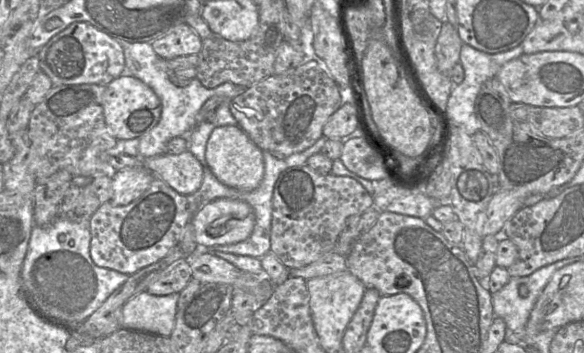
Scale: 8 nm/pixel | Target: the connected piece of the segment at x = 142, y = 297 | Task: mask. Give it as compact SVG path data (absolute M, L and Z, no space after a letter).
M142 291L122 308L122 327L169 337L175 326L179 293L158 296Z

